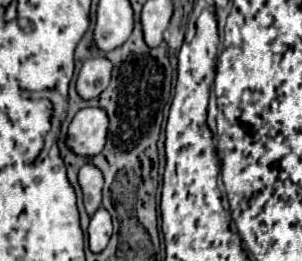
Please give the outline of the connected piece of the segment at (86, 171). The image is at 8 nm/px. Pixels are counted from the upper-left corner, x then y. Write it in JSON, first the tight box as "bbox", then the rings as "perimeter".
{"bbox":[79,165,103,215],"perimeter":[[[83,165],[79,171],[79,185],[83,191],[83,205],[89,215],[93,215],[101,207],[101,189],[103,177],[95,165]]]}

